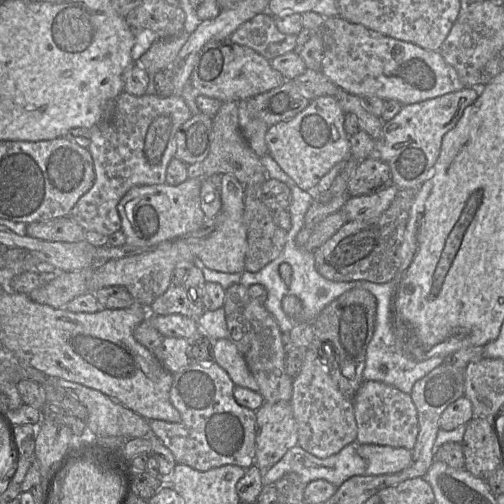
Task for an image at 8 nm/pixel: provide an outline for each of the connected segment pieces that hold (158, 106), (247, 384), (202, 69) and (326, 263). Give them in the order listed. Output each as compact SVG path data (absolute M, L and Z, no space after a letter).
M122 91L114 101L109 120L89 129L91 143L88 150L92 155L96 178L93 186L74 205L70 217L85 231L110 236L120 230L119 201L135 186L166 183L168 164L175 157L176 135L191 116L182 96L134 96Z
M229 338L214 341L213 361L228 373L235 386L259 392L259 386L244 357Z
M229 39L207 43L198 53L190 81L198 95L214 98L222 103L240 102L280 87L284 76L272 68L270 61L246 46Z
M398 189L390 207L378 218L345 223L329 240L314 251L317 271L336 282L367 280L385 283L396 277L410 209L418 189Z

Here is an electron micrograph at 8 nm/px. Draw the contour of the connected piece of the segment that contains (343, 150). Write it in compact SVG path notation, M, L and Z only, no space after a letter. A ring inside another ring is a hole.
M321 96L295 117L269 127L265 142L268 154L302 190L317 187L319 181L337 163L351 156L350 136L344 129L346 113L333 96Z

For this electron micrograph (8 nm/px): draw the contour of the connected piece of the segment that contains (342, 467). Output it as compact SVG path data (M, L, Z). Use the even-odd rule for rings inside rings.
M351 443L343 447L338 453L328 458L320 459L308 453L299 445L296 445L289 449L286 454L269 470L263 471L263 485L273 485L285 474L295 473L305 484L314 480L324 479L339 488L342 483L349 478L357 475L364 475L366 473L367 462L358 455L356 447L357 443Z

